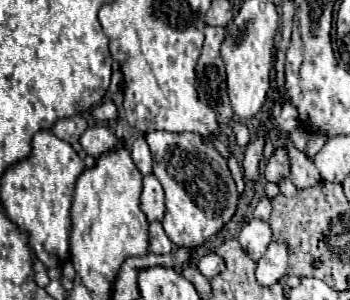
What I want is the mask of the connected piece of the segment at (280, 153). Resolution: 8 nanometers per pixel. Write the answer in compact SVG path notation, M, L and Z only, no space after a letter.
M282 146L274 148L274 154L266 162L264 176L268 182L280 182L290 176L290 158L288 158L286 148L282 148Z

